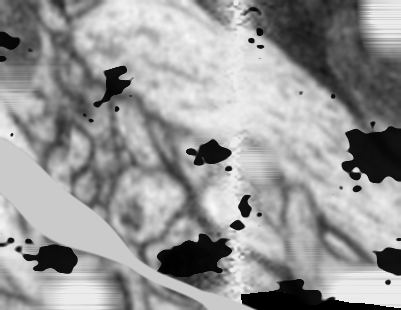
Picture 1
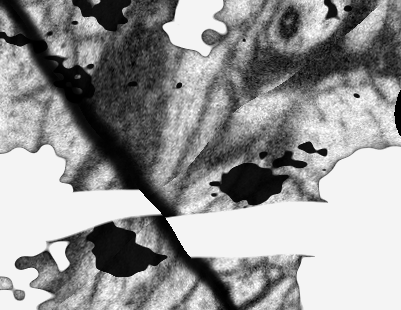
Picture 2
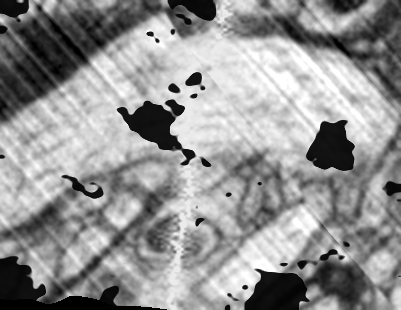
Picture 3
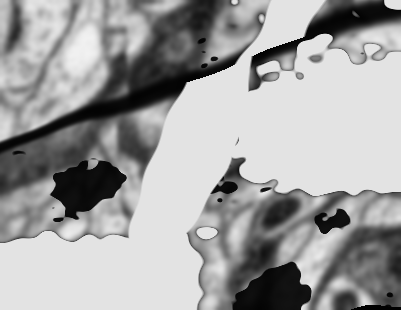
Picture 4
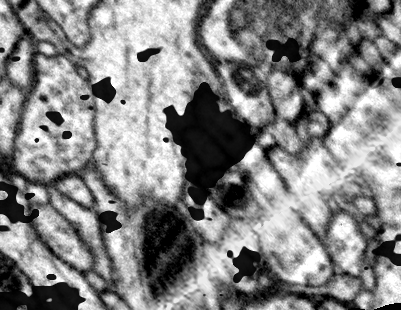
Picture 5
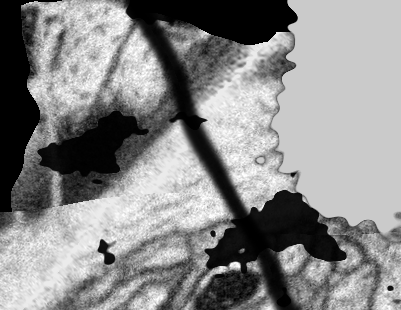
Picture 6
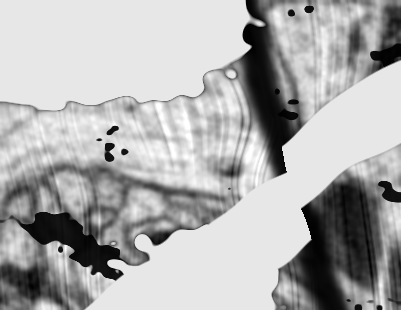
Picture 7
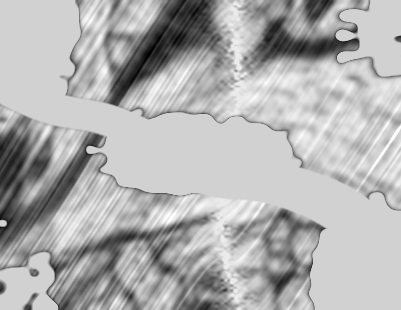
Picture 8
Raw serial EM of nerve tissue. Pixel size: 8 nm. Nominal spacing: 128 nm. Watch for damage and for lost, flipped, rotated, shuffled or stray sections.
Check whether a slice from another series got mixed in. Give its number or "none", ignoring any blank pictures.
5

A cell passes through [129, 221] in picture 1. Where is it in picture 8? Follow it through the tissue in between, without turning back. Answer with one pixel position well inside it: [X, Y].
[250, 256]

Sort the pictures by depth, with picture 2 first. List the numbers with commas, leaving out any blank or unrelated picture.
2, 4, 8, 7, 6, 3, 1

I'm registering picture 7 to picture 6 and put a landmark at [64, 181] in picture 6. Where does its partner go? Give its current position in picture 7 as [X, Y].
[377, 239]

